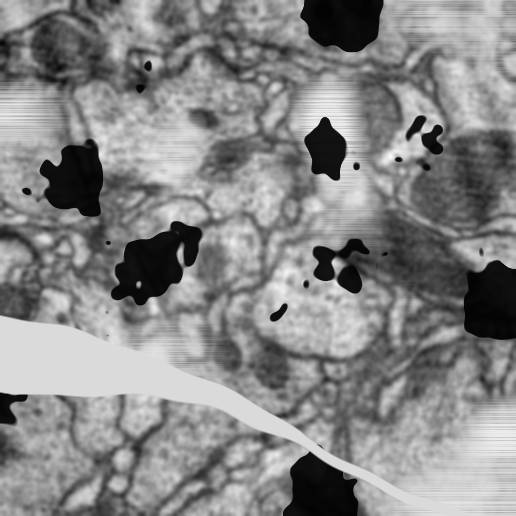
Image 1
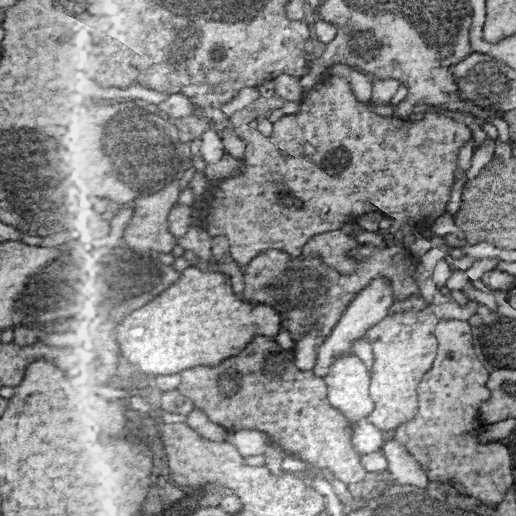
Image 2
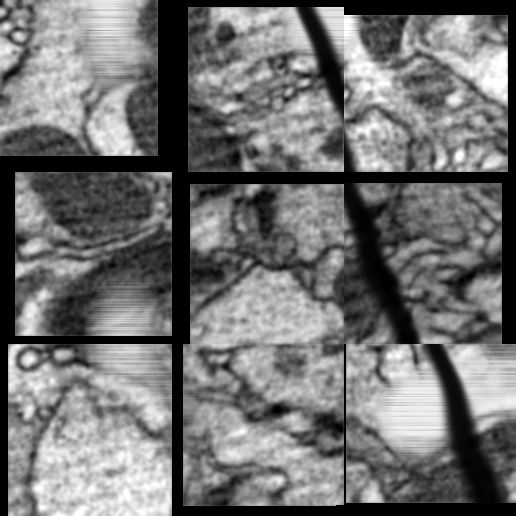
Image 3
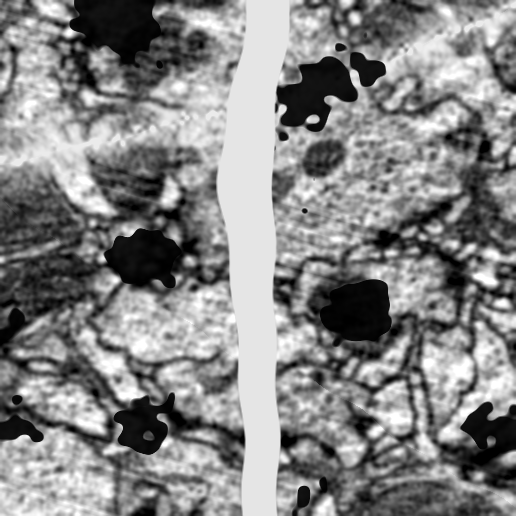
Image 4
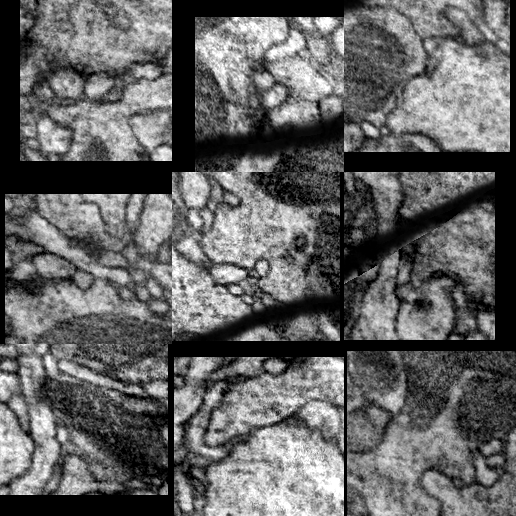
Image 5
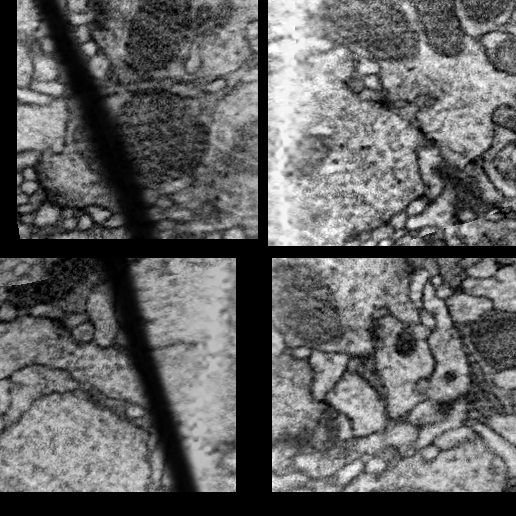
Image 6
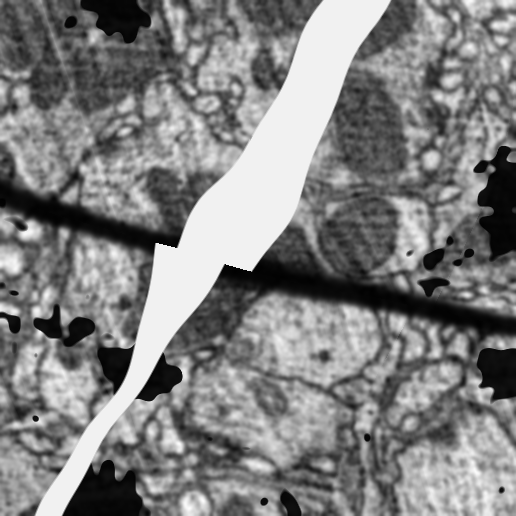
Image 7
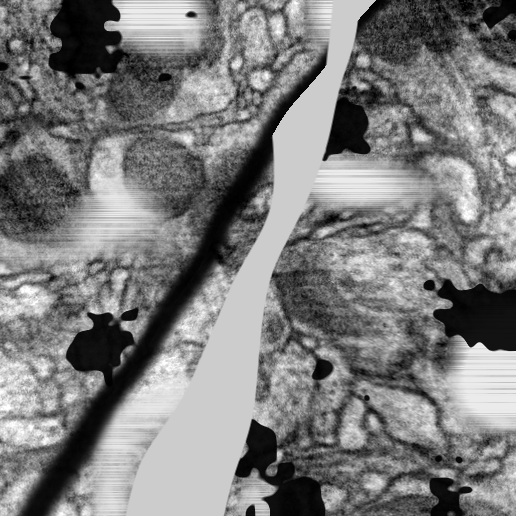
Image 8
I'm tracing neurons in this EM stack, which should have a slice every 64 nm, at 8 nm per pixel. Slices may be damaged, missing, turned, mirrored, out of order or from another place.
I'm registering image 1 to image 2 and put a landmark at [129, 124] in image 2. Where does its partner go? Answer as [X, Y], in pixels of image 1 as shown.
[377, 98]

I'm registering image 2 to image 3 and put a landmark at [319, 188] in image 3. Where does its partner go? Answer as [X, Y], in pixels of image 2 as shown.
[264, 187]

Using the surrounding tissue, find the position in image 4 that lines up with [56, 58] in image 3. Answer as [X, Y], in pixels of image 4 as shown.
[31, 87]

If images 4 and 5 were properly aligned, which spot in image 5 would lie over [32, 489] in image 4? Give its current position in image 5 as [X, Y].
[288, 491]

